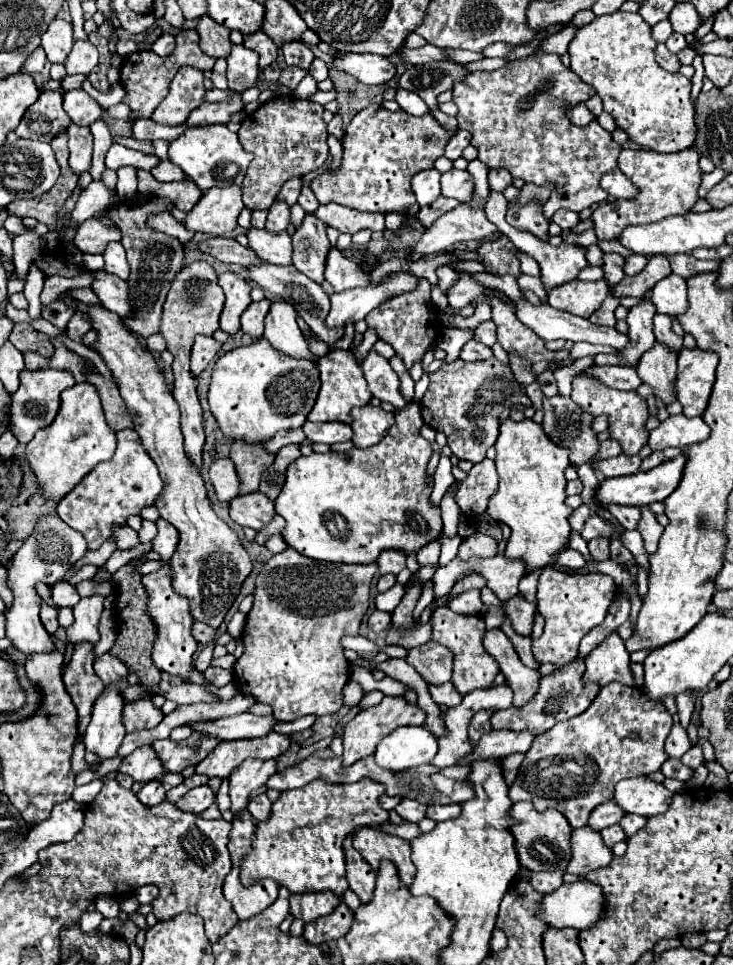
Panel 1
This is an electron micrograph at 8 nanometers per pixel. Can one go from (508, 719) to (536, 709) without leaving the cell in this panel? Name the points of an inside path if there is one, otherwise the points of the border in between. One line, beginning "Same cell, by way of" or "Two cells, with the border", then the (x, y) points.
Same cell, by way of (519, 714)

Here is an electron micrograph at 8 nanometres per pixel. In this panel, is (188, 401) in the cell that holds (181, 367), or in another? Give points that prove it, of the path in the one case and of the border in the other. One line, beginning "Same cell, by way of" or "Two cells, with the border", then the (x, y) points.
Same cell, by way of (183, 384)

